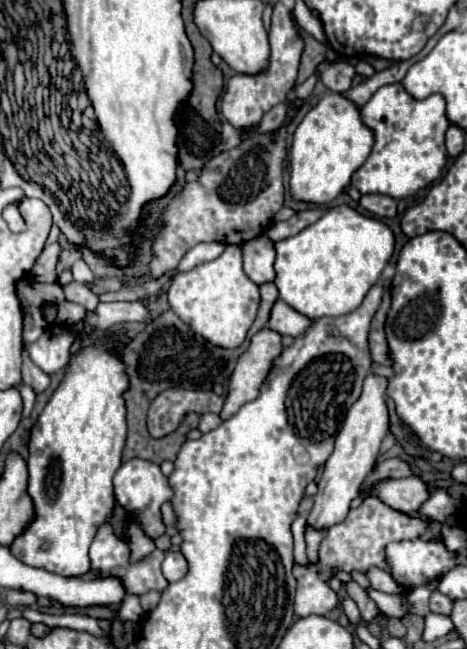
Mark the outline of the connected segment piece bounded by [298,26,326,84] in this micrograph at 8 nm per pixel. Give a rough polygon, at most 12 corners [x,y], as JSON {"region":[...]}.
{"region":[[298,26],[304,40],[298,84],[326,60],[326,44]]}

